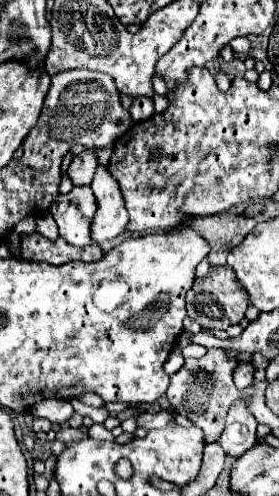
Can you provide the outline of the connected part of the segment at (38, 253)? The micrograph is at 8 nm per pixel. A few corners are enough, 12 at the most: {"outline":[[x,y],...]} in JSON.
{"outline":[[41,234],[21,236],[25,260],[61,266],[71,260],[97,262],[97,244],[77,248]]}

